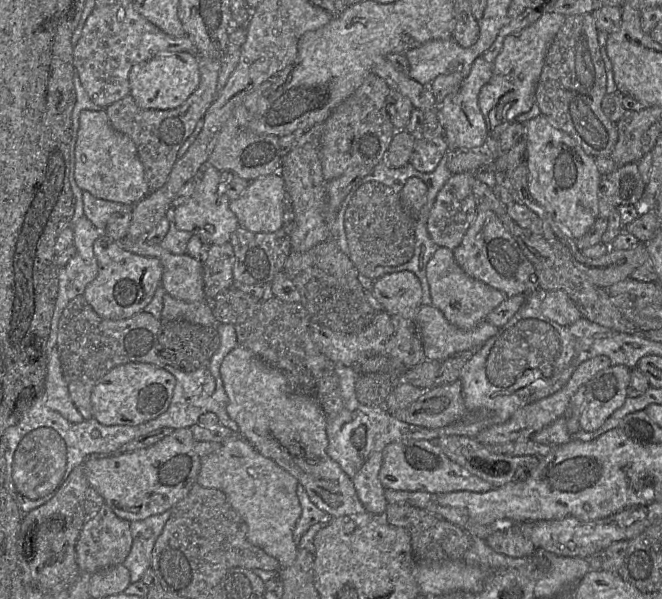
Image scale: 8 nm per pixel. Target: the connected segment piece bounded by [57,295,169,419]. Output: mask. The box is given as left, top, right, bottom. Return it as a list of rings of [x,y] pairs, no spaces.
[[[78,295],[67,303],[58,321],[57,349],[70,398],[84,419],[93,417],[91,392],[94,385],[113,367],[128,362],[145,362],[163,369],[169,365],[158,354],[157,336],[161,323],[160,318],[156,318],[144,310],[120,320],[102,318],[88,304],[84,295]]]

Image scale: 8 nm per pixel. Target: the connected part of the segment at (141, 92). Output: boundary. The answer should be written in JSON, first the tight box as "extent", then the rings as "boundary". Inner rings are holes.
{"extent":[129,53,199,109],"boundary":[[[195,53],[159,54],[132,67],[129,73],[130,95],[143,109],[175,109],[196,90],[199,79],[198,56]]]}

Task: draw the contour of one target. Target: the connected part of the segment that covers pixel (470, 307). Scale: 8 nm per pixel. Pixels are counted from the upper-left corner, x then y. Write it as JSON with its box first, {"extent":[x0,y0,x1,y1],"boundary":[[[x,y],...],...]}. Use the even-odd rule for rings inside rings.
{"extent":[426,247,506,329],"boundary":[[[445,247],[438,248],[434,253],[427,264],[426,274],[432,305],[439,309],[451,324],[461,329],[472,329],[485,321],[487,315],[506,298],[503,292],[467,275],[455,261],[453,251]]]}

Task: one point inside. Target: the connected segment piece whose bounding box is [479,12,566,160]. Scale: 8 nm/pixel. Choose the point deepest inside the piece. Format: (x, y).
(516, 70)

